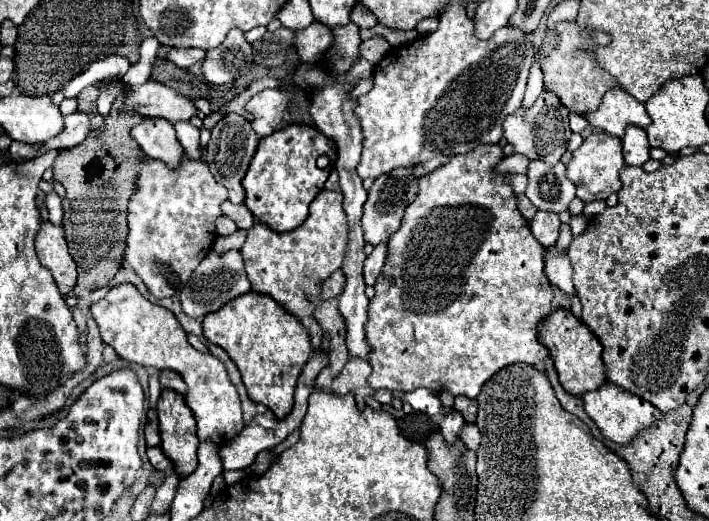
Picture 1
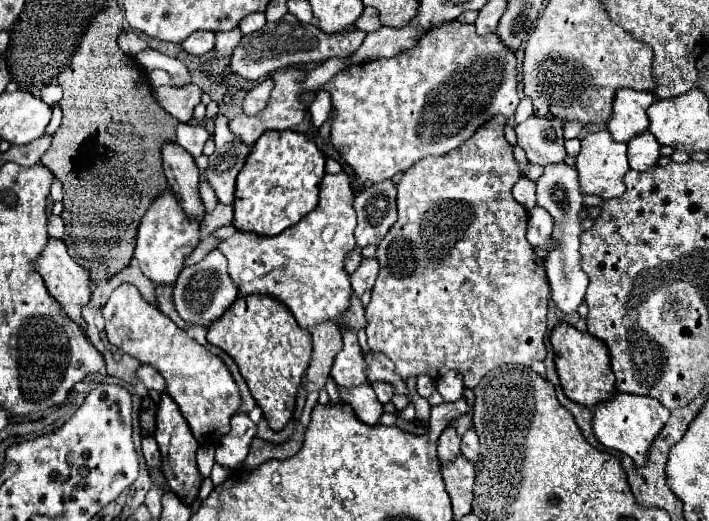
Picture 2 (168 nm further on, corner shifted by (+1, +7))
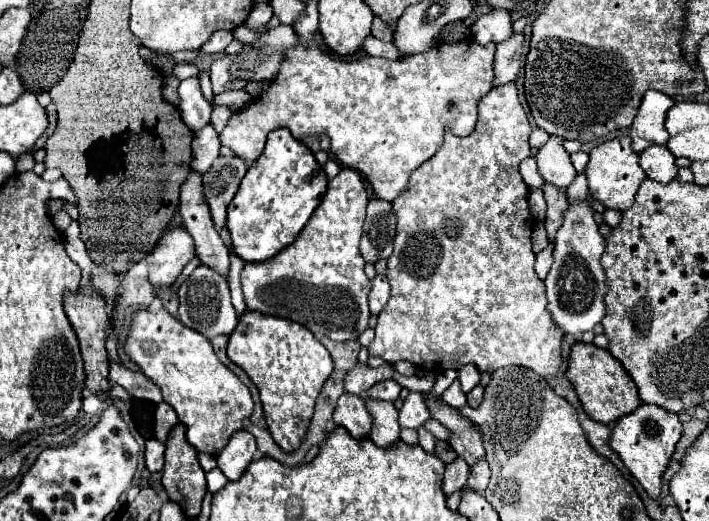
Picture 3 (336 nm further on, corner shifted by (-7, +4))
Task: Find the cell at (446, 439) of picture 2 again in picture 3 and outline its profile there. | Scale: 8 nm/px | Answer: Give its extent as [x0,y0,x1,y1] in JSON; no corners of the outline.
[443,456,469,494]

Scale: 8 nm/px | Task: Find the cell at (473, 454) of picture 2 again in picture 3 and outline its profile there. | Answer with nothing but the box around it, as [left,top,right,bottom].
[467,458,489,490]

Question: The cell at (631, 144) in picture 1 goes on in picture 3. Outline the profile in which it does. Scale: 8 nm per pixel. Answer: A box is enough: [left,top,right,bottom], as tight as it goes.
[639,146,677,184]

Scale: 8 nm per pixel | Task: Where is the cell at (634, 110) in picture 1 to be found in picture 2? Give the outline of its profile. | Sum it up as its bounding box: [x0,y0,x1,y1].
[607,89,657,143]

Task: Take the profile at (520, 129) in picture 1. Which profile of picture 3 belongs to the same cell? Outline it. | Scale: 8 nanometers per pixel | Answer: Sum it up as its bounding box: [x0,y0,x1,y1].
[535,136,577,188]

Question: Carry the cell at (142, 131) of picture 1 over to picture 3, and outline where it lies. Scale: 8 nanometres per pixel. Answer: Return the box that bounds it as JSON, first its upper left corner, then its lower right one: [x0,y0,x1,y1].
[179,168,229,276]

